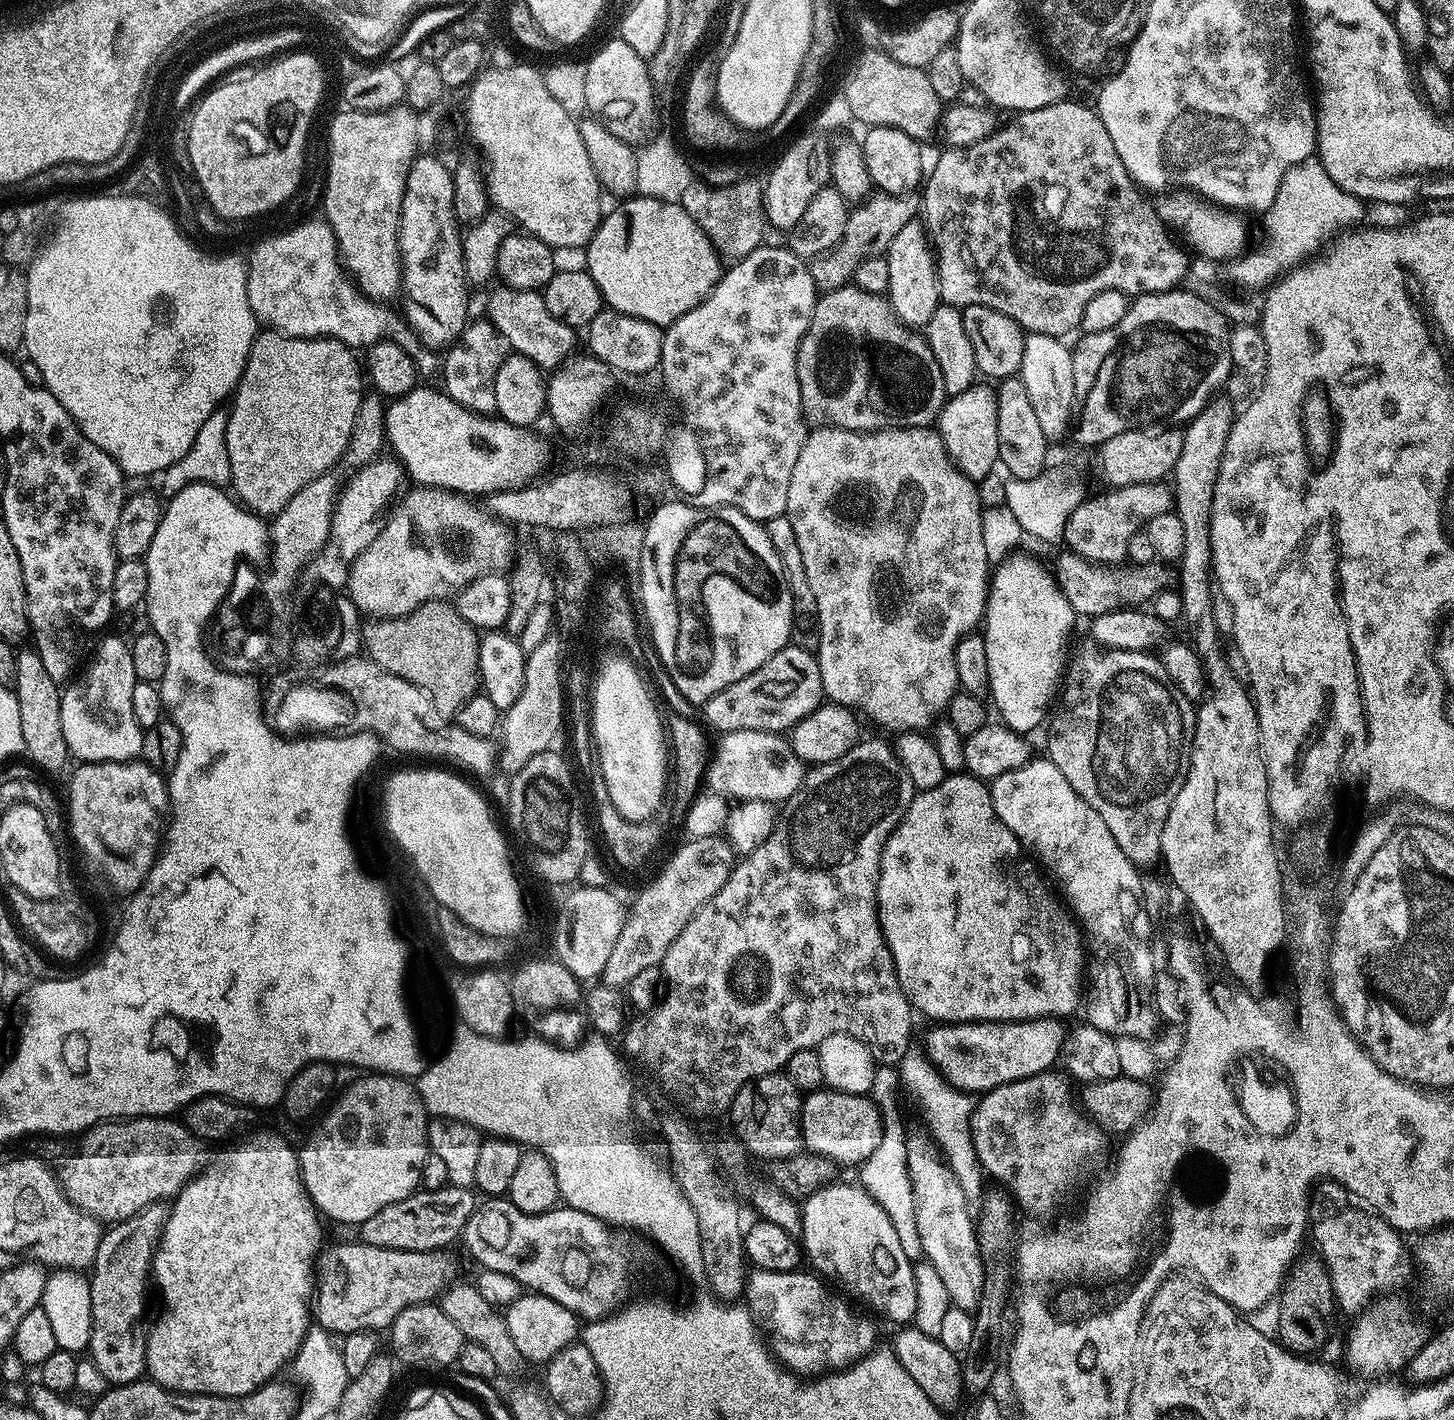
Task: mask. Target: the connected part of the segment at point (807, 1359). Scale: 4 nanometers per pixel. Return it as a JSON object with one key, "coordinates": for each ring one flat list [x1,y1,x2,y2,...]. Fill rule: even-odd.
{"coordinates":[[749,1271,743,1299,759,1331,769,1332,766,1340,771,1355,797,1377,819,1378,851,1368,873,1351,878,1341,875,1326,866,1317,859,1316,843,1295,835,1296,831,1292,833,1289,819,1275,804,1271]]}

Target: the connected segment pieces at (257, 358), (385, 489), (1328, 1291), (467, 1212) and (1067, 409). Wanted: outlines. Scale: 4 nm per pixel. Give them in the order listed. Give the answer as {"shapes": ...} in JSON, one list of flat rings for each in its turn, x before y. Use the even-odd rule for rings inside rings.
{"shapes":[[[264,330,257,335,256,341,252,344,250,354,246,358,246,366,244,367,244,373,242,378,236,384,236,391,232,393,230,397,230,405,227,409,228,414,228,425,226,426,226,449,230,456,230,474,232,475,230,484,231,487,236,487,235,495,238,497,239,503,243,507,247,508,250,512,255,512,257,516,261,518,272,518,275,517,277,512,282,510,282,506,286,506,286,502,290,498,294,498,294,494,298,494,298,490,302,490,302,486,306,486,306,482,314,482,314,478,318,478,323,472,331,472,340,463,340,458,344,452,348,449,348,443,350,442,350,430,354,430,354,414,358,414,358,402,362,402,362,398,366,395,366,376,362,371,362,364,356,361,357,353,353,349,349,348,348,345,343,344,340,340,334,340,331,336,313,336,311,338,305,338,303,336,286,336,275,330]],[[381,455,352,472,332,507,332,525,328,530,328,537,331,540,344,540,344,552,348,552,345,565,351,566,356,561,356,556,362,554,362,550,366,550,366,546,370,546,374,538,378,538,378,534,384,529,384,520,376,520,376,515,397,499,396,491,399,490,400,483,406,480,403,464,399,459,389,456]],[[1312,1254,1303,1260,1297,1259,1288,1269,1278,1292,1280,1309,1276,1312,1276,1328,1280,1331,1279,1343,1293,1354,1312,1354,1323,1346,1328,1338,1328,1323,1334,1312,1332,1279,1328,1267,1319,1255]],[[439,1188,438,1190,417,1190,412,1195,402,1198,402,1202,394,1202,394,1206,385,1206,366,1218,366,1222,358,1225,359,1239,370,1246,382,1246,386,1250,410,1250,411,1252,438,1252,447,1249,461,1239,467,1220,478,1207,478,1200,472,1197,472,1188]],[[1037,332,1025,335,1022,350,1022,366,1019,370,1020,381,1026,386,1030,406,1038,418,1042,434,1050,442,1067,437,1072,423,1072,403,1074,402,1074,362,1072,348,1064,345,1058,336,1047,336]]]}

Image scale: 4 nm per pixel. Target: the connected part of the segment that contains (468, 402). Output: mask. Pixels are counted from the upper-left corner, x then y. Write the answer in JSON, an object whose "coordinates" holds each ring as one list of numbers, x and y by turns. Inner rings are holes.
{"coordinates":[[487,318,473,319,464,327,455,344,443,353,443,391,448,393,451,400,458,402,464,408,469,408,472,412,495,413,495,375,498,374,499,367,502,366,504,357,509,352,510,349,503,334,494,327,491,320]]}

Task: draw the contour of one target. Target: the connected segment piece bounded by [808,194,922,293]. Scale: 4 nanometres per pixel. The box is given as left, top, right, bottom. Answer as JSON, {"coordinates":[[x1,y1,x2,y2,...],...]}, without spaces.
{"coordinates":[[873,194,859,206,853,207,848,213,848,225,840,241,830,251,808,264,810,278,821,293,833,292,853,283,858,266,867,256,884,256,890,242,902,231,906,222,917,219,922,204,915,195,885,196]]}

